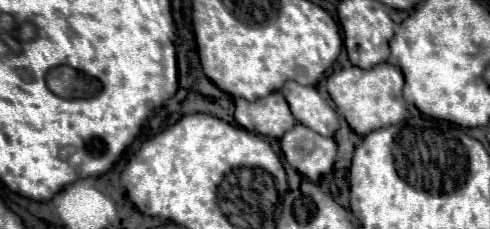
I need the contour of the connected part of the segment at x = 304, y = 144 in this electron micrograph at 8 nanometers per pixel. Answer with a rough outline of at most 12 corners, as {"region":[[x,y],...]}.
{"region":[[296,123],[282,153],[298,173],[318,181],[332,171],[336,141]]}

